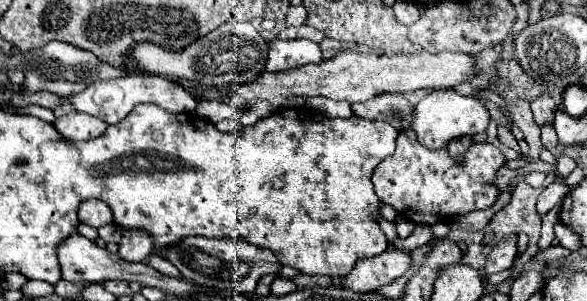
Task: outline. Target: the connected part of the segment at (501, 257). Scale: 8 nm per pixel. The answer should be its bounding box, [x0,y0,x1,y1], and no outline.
[486,235,518,275]

